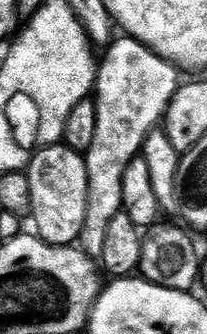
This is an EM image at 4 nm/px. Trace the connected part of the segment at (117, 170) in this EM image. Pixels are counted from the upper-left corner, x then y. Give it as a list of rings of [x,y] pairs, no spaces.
[[[119,36],[106,47],[107,54],[97,66],[97,77],[93,97],[97,108],[97,133],[93,136],[93,144],[85,152],[87,171],[89,172],[89,204],[85,208],[85,228],[81,232],[78,245],[84,254],[92,260],[101,256],[101,248],[105,244],[105,235],[113,216],[117,216],[123,209],[121,200],[121,176],[125,176],[125,168],[129,160],[133,160],[142,151],[143,142],[151,135],[151,131],[162,123],[167,105],[181,85],[180,67],[174,62],[156,54],[154,50],[130,36]]]

